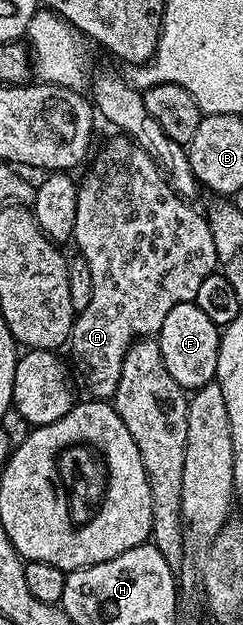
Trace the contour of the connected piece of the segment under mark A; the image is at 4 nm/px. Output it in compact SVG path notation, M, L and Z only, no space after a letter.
M153 158L149 160L149 173L141 173L141 181L149 181L149 189L125 185L121 197L117 197L117 205L105 201L105 197L97 197L101 189L78 186L82 193L89 193L89 201L76 199L73 241L78 254L89 265L93 293L87 309L74 318L67 343L81 379L90 391L88 394L98 400L112 398L118 389L123 359L133 342L160 334L163 320L171 308L183 302L194 302L203 279L218 266L215 241L206 216L169 187Z

